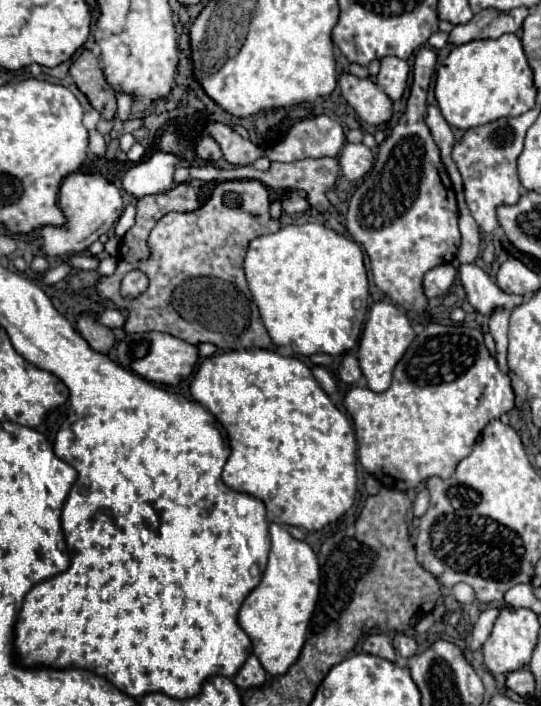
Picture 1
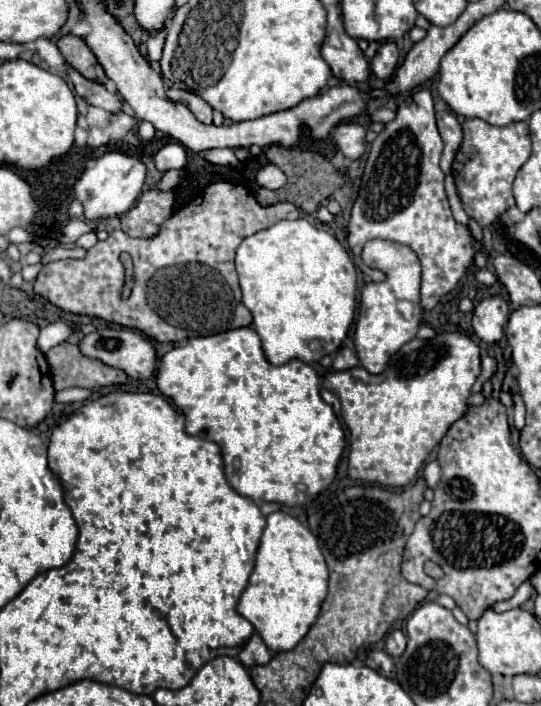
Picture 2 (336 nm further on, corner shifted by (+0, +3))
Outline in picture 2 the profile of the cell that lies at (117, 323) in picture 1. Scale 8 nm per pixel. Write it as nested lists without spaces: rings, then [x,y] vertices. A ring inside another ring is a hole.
[[[57,321],[57,323],[51,323],[47,327],[41,329],[39,333],[39,339],[37,339],[37,345],[43,353],[47,353],[51,347],[63,343],[69,339],[71,333],[75,333],[77,329],[73,327],[73,323],[63,323],[63,321]]]

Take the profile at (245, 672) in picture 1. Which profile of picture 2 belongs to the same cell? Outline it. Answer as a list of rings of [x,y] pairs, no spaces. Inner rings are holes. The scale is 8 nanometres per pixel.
[[[253,633],[251,639],[245,643],[245,647],[239,653],[239,661],[245,667],[253,667],[253,665],[265,665],[271,659],[271,651],[267,649],[267,645],[263,643],[259,633]]]

